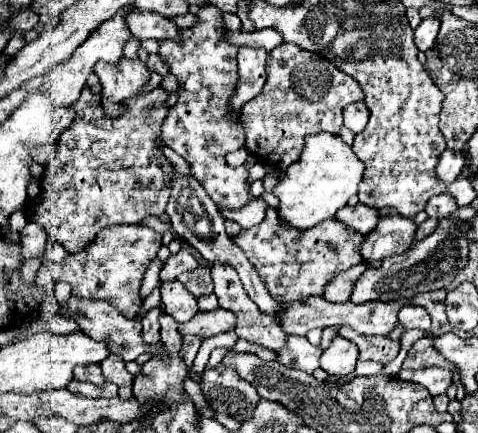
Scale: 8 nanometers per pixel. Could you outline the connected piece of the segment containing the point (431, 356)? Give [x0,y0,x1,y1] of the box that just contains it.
[402,335,460,375]

